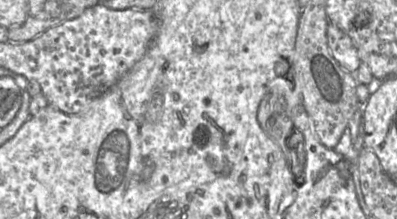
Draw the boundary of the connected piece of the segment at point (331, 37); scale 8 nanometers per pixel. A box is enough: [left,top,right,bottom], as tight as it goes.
[327,25,361,74]

